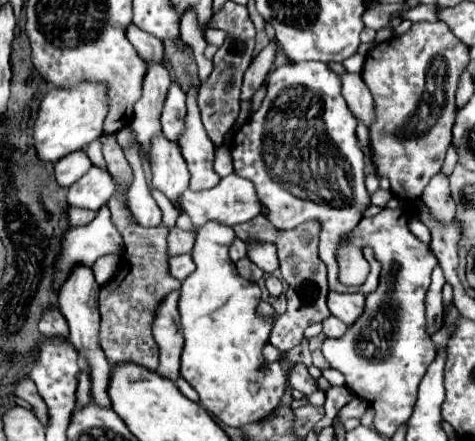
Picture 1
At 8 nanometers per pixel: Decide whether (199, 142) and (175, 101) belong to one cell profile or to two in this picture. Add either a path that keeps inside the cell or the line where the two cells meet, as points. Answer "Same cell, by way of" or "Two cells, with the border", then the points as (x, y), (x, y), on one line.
Two cells, with the border (177, 143), (180, 134), (183, 132), (184, 129), (183, 119), (185, 118), (186, 113), (186, 92)

